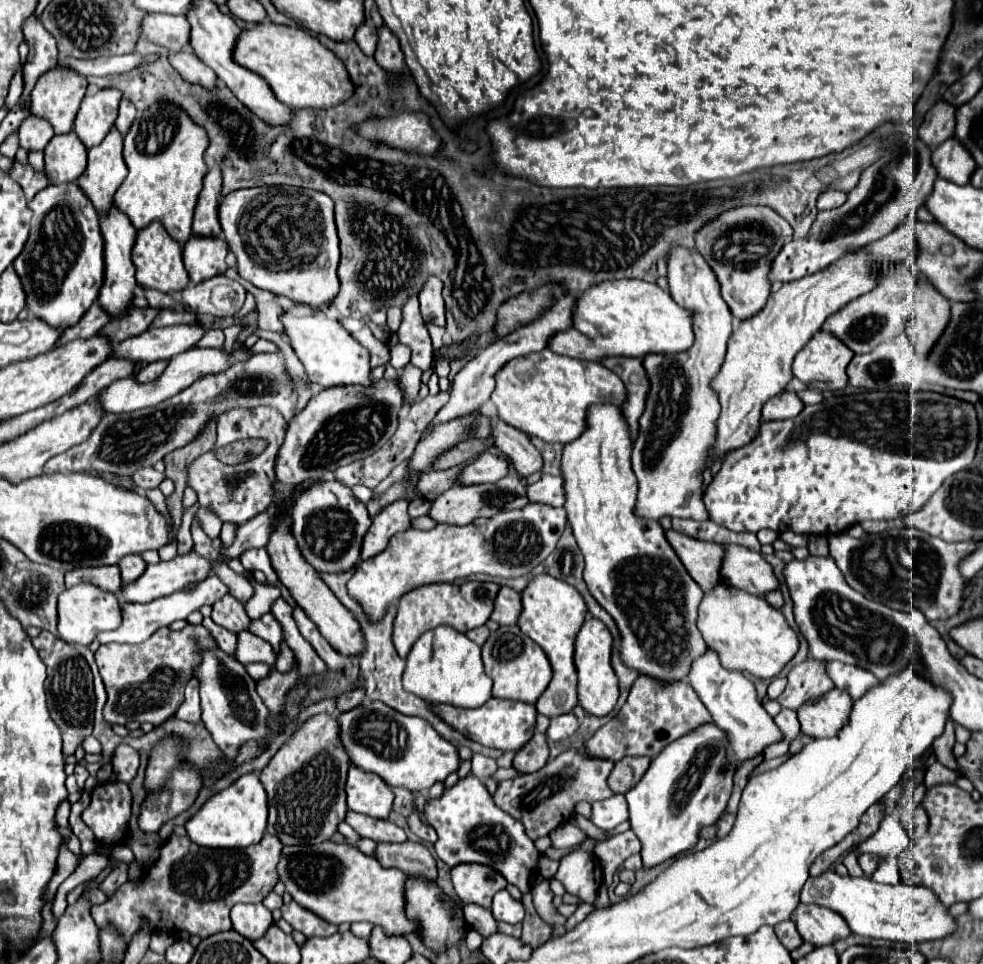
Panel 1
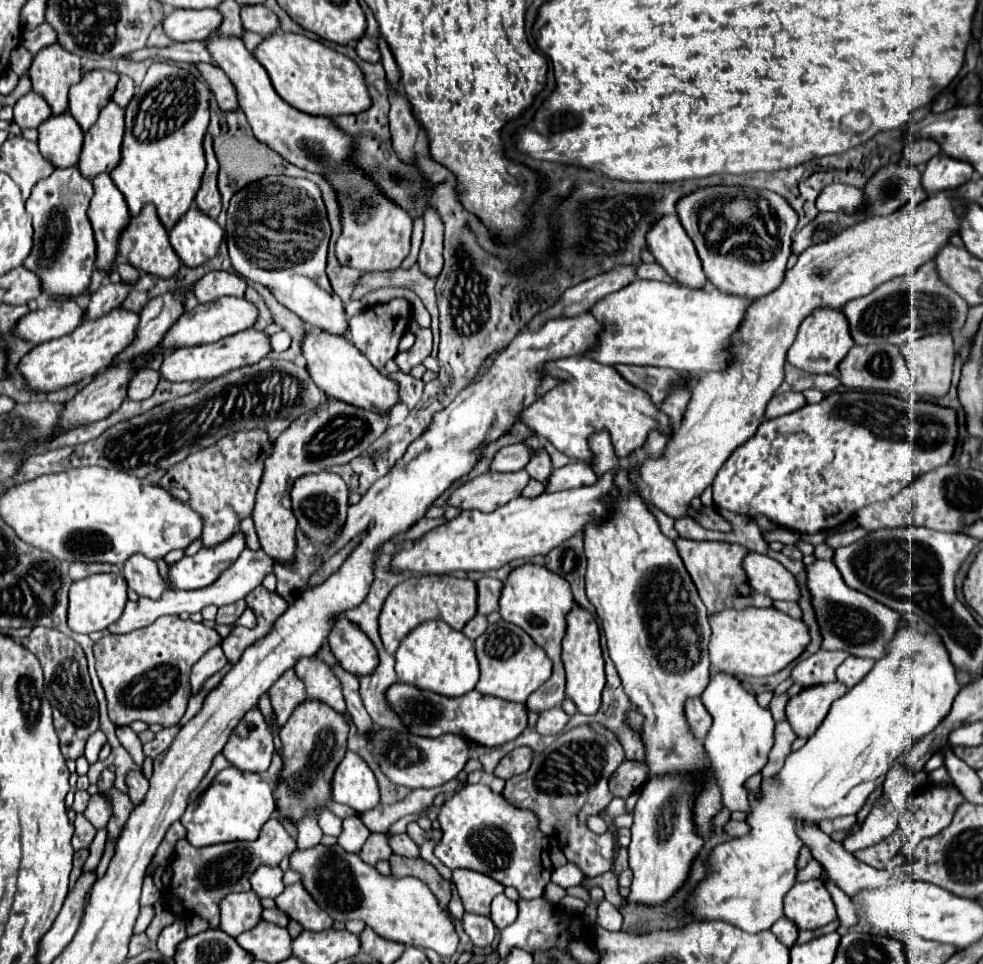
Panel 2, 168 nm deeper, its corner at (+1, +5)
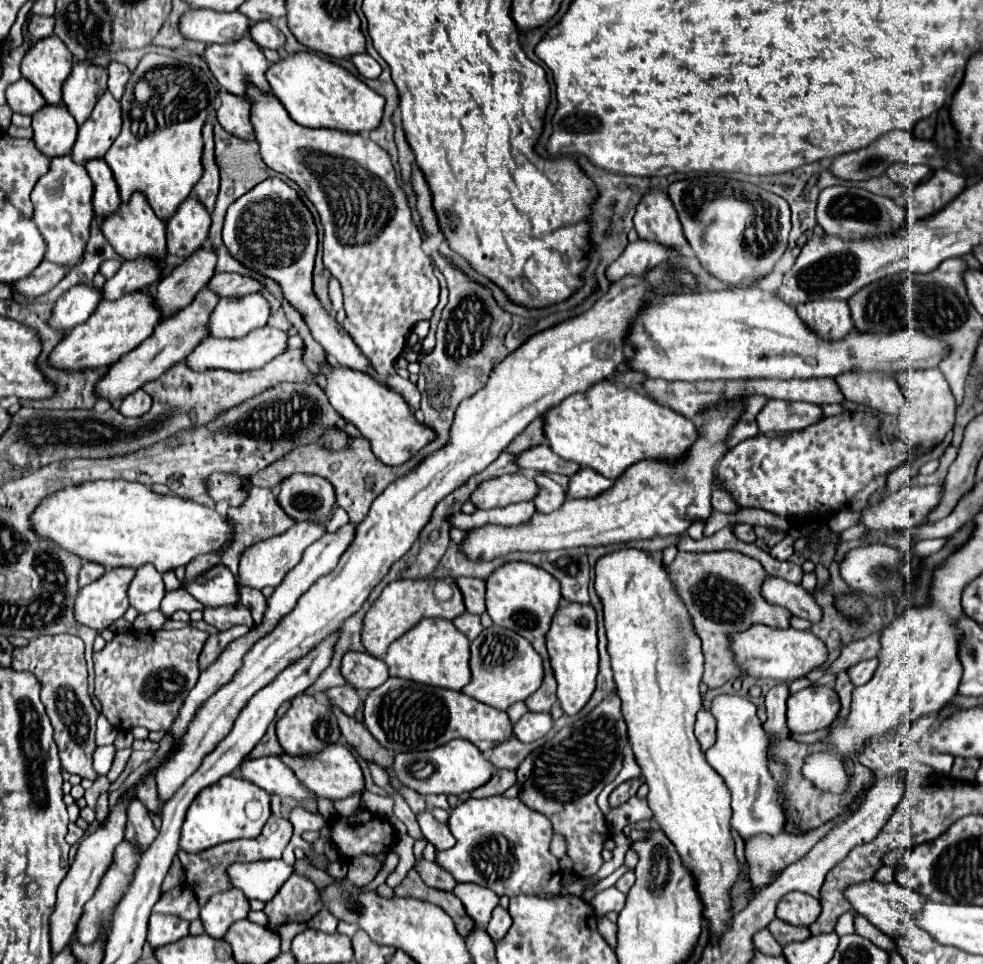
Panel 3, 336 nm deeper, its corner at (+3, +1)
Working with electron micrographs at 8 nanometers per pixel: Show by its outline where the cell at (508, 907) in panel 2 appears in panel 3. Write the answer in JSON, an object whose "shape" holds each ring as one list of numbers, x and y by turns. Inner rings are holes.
{"shape":[[498,905,498,907,492,911,492,919,490,919,486,931,488,931,490,937,496,941,496,939,502,939,502,937,508,933,510,925,512,925,512,917,510,917,508,909,504,909,504,907]]}

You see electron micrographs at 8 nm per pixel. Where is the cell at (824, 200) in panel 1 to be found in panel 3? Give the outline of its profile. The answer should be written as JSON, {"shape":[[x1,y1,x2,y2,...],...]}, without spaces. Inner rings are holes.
{"shape":[[832,185,826,187,820,197,818,197,818,207,816,207,816,219,822,225,822,229,828,235,838,235,844,239,854,239,854,237,880,237,884,233,890,233,898,229,904,221,906,211,902,213,902,207,896,205,896,201,888,197,874,195,866,189,858,187,848,187,848,185]]}

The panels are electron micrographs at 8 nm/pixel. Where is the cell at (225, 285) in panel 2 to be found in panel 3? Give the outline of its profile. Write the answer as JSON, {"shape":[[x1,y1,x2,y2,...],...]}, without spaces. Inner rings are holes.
{"shape":[[216,273,206,289,212,289,212,293,216,293,218,297,244,297,262,289,262,283,238,273]]}

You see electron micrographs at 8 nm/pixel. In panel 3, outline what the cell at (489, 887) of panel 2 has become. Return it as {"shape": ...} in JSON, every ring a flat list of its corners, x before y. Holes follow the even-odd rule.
{"shape":[[458,883,452,893,464,903,466,913,474,919,474,923,484,929,490,921,492,909,498,905,498,895,476,883]]}

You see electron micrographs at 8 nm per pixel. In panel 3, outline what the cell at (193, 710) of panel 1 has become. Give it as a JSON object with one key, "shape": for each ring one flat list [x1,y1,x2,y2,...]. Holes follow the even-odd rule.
{"shape":[[236,625,236,627,228,629,228,631,222,631,218,635,208,637,208,641,206,641,206,645,204,645,202,653,200,653,200,671,208,669,232,641,236,641,238,637,244,637,244,633,248,633,248,631,250,629,246,625]]}

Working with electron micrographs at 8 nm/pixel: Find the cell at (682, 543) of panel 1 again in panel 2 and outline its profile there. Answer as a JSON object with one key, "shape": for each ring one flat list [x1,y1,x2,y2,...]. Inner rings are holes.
{"shape":[[676,539,676,549,698,589,702,603,708,609,708,617,724,609,746,609,746,607,774,607,772,599,756,593,748,583,748,577,742,569,742,561,748,555,748,549,736,543,718,543,718,541,688,541]]}

